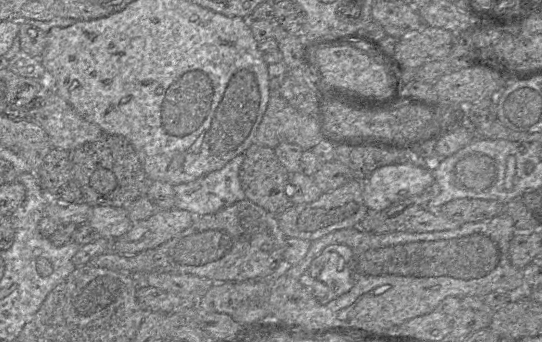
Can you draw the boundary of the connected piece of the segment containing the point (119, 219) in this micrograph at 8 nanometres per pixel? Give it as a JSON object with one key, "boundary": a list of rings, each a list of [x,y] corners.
{"boundary":[[[104,205],[93,207],[88,223],[108,240],[124,235],[133,225],[126,208]]]}

